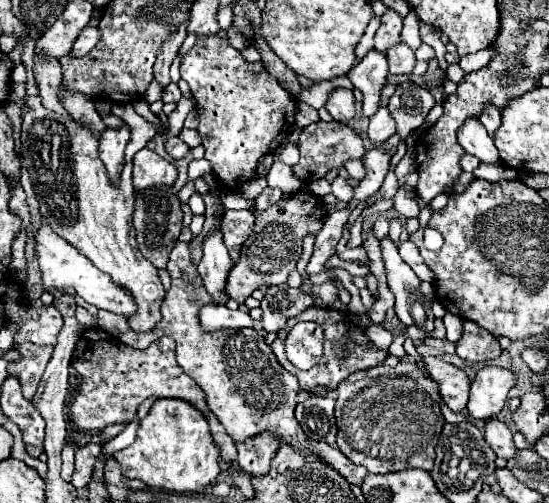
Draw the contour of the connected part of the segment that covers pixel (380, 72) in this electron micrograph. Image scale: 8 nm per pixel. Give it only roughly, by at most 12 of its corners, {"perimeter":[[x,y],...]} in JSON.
{"perimeter":[[367,52],[347,74],[363,92],[363,116],[381,104],[387,58]]}

